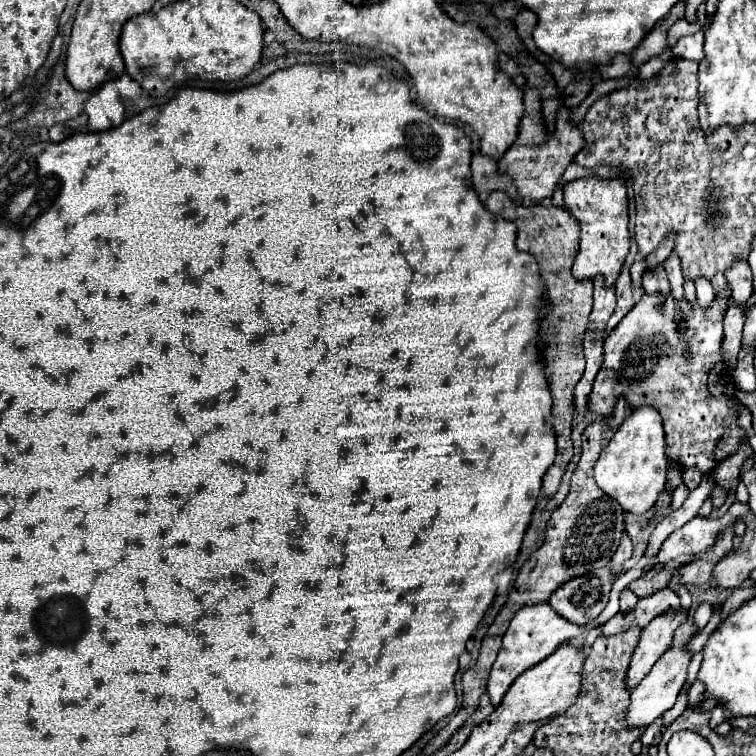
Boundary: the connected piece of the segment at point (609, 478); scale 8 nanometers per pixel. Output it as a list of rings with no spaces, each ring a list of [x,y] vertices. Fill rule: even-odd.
[[[640,406],[626,416],[618,432],[600,454],[594,466],[594,480],[622,506],[624,512],[644,514],[656,504],[656,498],[660,496],[660,492],[664,492],[666,486],[664,450],[666,440],[660,414],[652,406]]]

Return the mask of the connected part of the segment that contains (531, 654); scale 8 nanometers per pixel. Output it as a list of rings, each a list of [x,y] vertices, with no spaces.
[[[540,602],[534,604],[532,608],[522,608],[516,612],[516,616],[510,622],[508,632],[504,634],[504,642],[502,648],[498,652],[498,658],[490,670],[490,678],[488,678],[488,696],[492,700],[494,706],[500,704],[500,700],[504,698],[506,690],[510,688],[510,684],[528,668],[536,666],[538,662],[546,660],[562,642],[566,642],[568,638],[574,638],[582,632],[584,628],[578,624],[572,624],[568,620],[564,620],[560,614],[556,614],[552,610],[552,606],[548,602]]]

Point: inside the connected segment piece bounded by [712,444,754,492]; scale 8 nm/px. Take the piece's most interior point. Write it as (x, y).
(726, 475)

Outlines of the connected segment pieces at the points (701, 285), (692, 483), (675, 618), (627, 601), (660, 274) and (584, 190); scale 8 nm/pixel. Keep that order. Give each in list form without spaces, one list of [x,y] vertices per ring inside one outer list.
[[[700,276],[700,278],[694,280],[694,284],[696,284],[696,298],[698,298],[698,304],[700,304],[702,308],[708,308],[708,304],[712,304],[712,300],[714,300],[714,290],[712,290],[710,280],[704,278],[704,276]]]
[[[690,468],[690,470],[684,470],[682,480],[684,480],[684,484],[686,484],[690,490],[694,490],[694,488],[698,488],[698,484],[700,484],[700,480],[702,480],[702,474],[700,474],[700,470]]]
[[[684,608],[672,610],[672,612],[664,612],[660,616],[656,616],[644,630],[642,630],[642,638],[640,644],[634,650],[634,658],[628,670],[628,678],[626,684],[628,688],[634,688],[640,684],[640,680],[652,670],[652,666],[656,664],[656,660],[668,650],[674,630],[686,622],[688,612]]]
[[[629,588],[620,592],[620,610],[622,610],[622,612],[630,612],[630,610],[634,610],[636,602],[638,602],[638,596],[636,596],[636,594]]]
[[[658,264],[656,268],[650,268],[644,274],[642,288],[644,288],[646,294],[656,294],[656,292],[660,292],[664,296],[670,294],[670,284],[668,284],[668,278],[666,278],[666,272],[664,272],[662,264]]]
[[[588,176],[566,184],[564,188],[566,208],[580,222],[580,250],[572,264],[574,278],[594,278],[602,274],[606,278],[606,288],[614,288],[622,264],[630,252],[630,230],[628,230],[628,192],[622,178],[606,180],[598,176]]]

